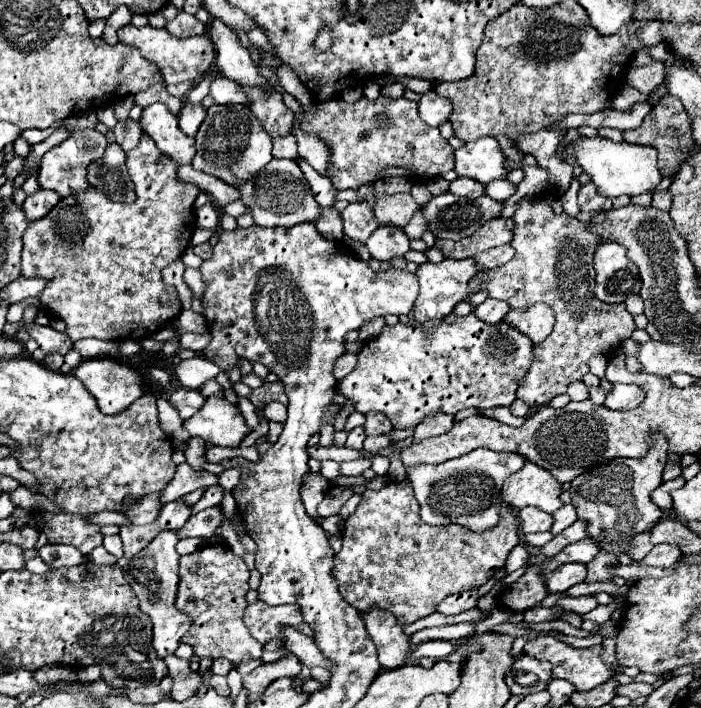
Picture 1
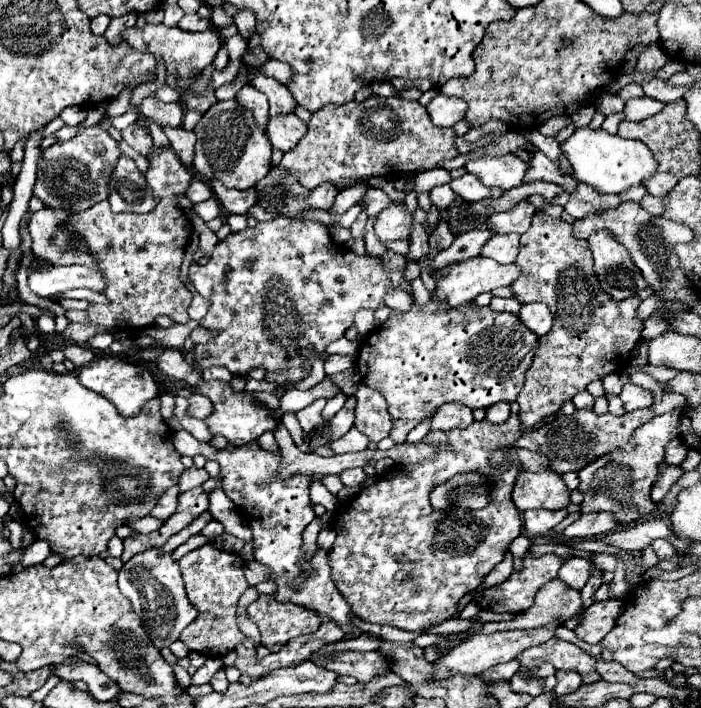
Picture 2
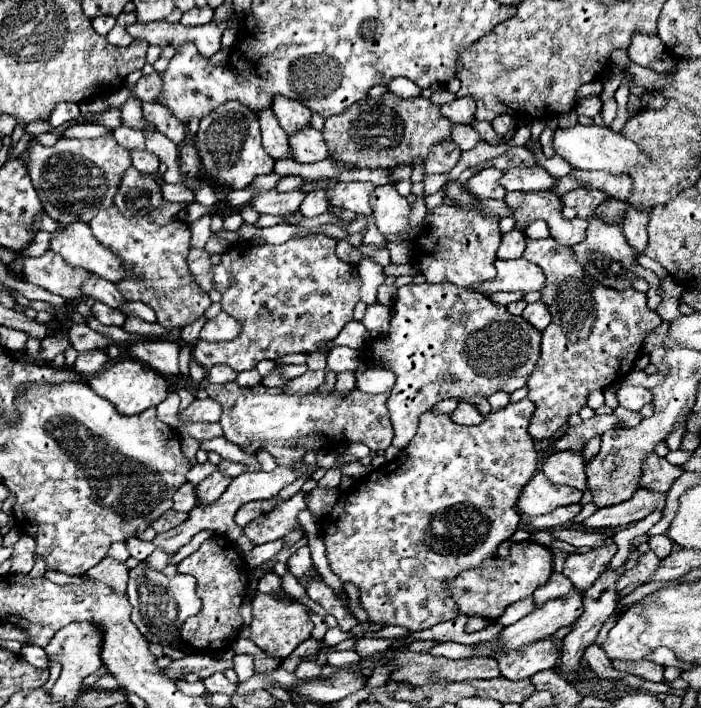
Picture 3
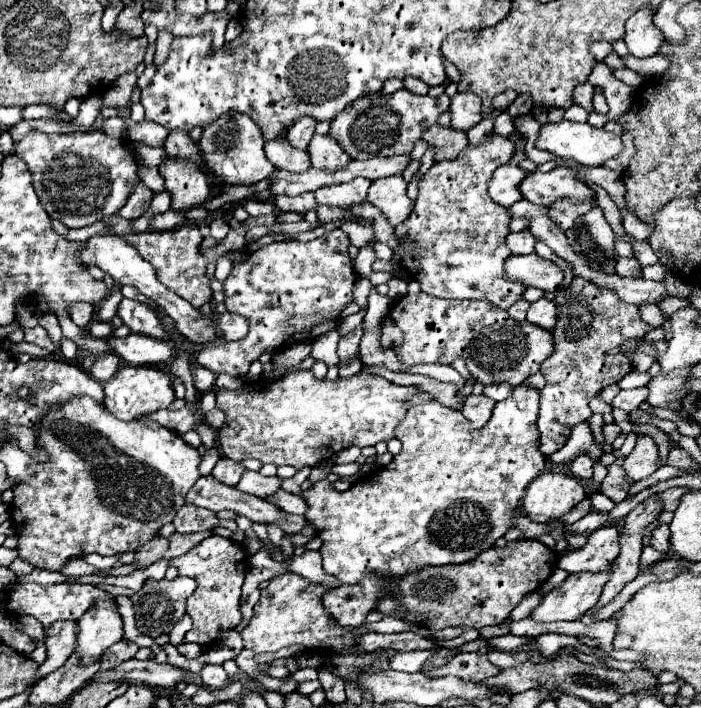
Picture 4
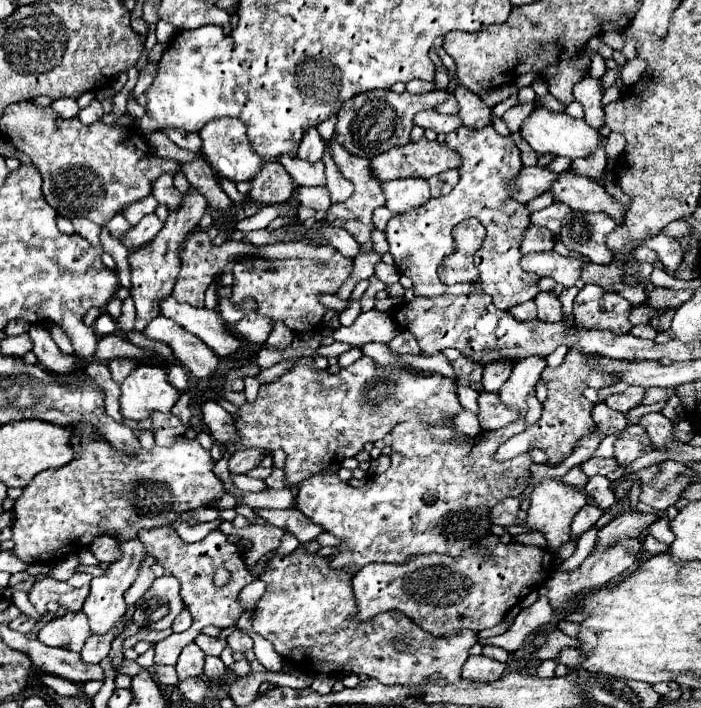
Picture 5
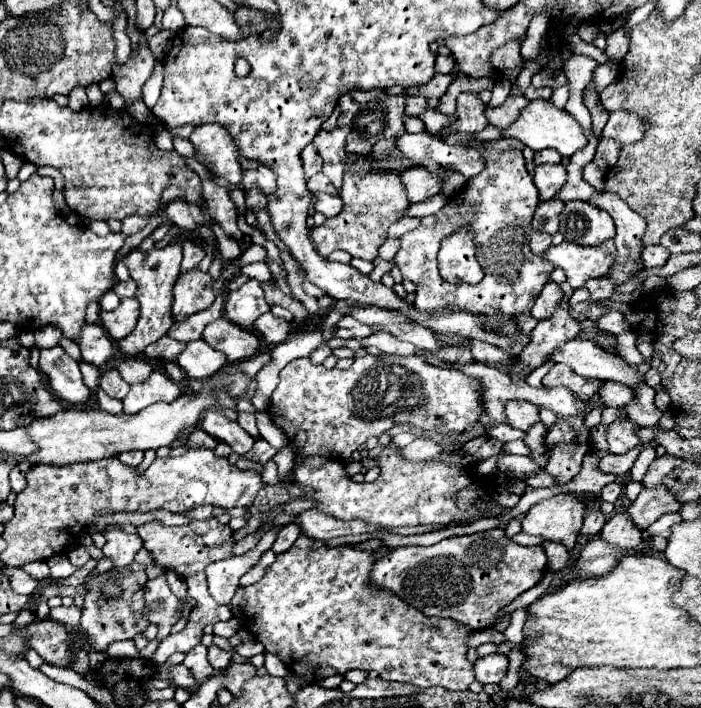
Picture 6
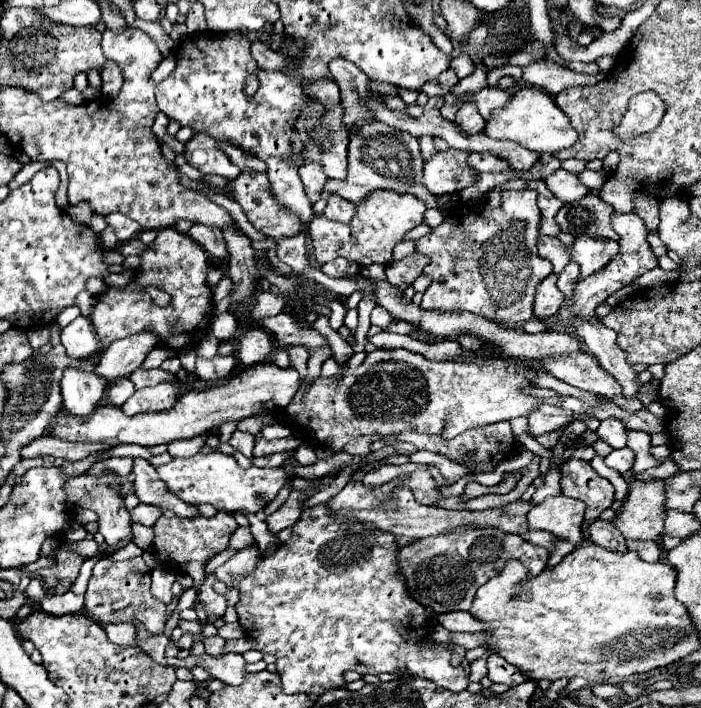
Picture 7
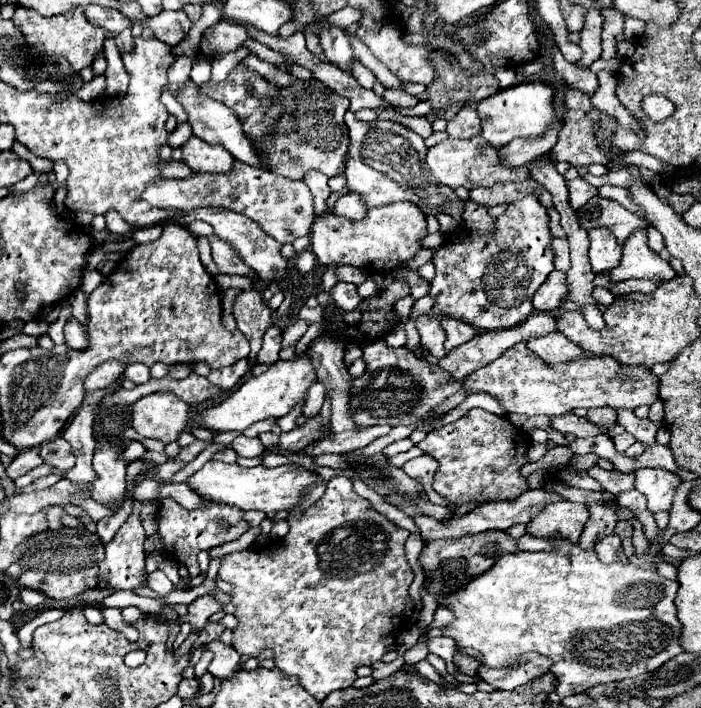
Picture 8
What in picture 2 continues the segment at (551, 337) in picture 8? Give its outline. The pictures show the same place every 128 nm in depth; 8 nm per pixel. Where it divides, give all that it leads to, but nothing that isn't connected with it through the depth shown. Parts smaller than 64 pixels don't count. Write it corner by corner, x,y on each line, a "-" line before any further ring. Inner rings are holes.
626,382
622,386
622,392
620,392
620,398
624,402
624,410
626,412
632,412
632,410
638,410
638,408
648,408
652,406
652,392
642,388
642,386
636,386
632,382

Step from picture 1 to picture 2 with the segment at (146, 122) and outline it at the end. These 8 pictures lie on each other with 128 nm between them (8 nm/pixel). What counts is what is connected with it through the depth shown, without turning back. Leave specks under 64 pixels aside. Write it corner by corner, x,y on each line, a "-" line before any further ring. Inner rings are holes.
162,126
162,132
168,136
172,150
178,154
178,158
184,162
184,166
192,166
194,160
194,144
196,144
196,136
194,132
184,130
182,126

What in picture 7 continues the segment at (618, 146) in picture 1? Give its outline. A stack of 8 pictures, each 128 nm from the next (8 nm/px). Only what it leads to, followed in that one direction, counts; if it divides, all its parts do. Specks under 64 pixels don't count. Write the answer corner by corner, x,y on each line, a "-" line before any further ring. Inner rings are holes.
524,88
512,96
512,100
494,112
494,116
486,122
486,136
496,138
496,140
514,140
522,144
524,148
530,148
534,152
558,152
564,148
570,148
576,140
578,134
570,126
568,116
556,106
554,98
538,88

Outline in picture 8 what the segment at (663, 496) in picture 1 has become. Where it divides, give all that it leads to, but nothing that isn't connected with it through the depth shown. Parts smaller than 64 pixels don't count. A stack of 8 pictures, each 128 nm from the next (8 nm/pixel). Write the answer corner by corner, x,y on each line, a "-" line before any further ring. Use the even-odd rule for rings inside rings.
592,408
592,410
588,410
588,420
592,420
592,424
604,428
606,436
610,436
612,428
616,426
616,412
612,408

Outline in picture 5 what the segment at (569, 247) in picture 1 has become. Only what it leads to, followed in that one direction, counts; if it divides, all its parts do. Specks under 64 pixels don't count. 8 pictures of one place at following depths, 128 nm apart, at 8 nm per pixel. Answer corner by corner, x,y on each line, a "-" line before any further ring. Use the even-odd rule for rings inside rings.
586,284
574,300
574,328
578,330
610,330
612,334
630,334
628,320
632,306
620,294
606,292
596,284
-
570,348
568,354
564,356
564,362
556,368
546,366
542,372
542,380
548,386
548,398
542,404
542,416
534,426
528,426
528,430
524,434
516,434
512,436
506,444
500,446
500,450
496,452
496,460
508,460
518,456
518,452
526,452
530,446
540,448
546,452
548,456
548,464
558,464
560,460
564,460
568,454
572,454
574,444
588,432
592,432
596,428
590,412
594,408
592,402
588,402
582,392
586,386
590,388
604,388
604,386
612,386
620,380
622,376
612,376
610,372
600,372
600,368
592,368
588,364
588,354
582,354
576,348

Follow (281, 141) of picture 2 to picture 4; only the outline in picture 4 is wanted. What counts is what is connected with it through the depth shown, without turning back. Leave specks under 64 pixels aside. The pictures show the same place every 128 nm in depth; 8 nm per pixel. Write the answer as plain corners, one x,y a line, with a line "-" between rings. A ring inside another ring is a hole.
314,134
308,144
308,156
316,168
342,168
350,162
350,156
330,136

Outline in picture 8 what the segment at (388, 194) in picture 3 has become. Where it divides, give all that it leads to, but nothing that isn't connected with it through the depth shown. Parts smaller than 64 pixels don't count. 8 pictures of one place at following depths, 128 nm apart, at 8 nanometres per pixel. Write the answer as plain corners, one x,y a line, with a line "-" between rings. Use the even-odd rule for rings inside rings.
474,136
468,140
454,140
448,138
432,148
428,148
428,156
426,156
426,164
430,166
434,178
444,184
450,186
452,190
456,190
458,186
464,186
466,190
472,188
480,188
480,186
494,186
496,182
516,182
516,180
526,180
530,178
526,168
502,168
498,164
498,150
492,148
482,136

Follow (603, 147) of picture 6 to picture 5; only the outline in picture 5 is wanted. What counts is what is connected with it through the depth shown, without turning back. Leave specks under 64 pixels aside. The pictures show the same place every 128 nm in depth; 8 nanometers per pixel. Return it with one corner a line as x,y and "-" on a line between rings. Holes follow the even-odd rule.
610,132
608,140
606,140
606,154
608,154
608,158
614,158
614,156
622,154
624,146
626,146
624,134
620,134
620,132

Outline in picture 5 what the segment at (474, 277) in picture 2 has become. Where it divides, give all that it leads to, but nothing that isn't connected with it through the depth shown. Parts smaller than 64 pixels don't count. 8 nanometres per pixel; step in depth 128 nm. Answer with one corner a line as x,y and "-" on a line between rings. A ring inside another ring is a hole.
538,252
538,254
522,256
520,266
526,272
538,274
540,278
552,278
556,284
574,286
574,282
578,280
580,270
582,270
582,260
564,258
564,256
552,254
552,252

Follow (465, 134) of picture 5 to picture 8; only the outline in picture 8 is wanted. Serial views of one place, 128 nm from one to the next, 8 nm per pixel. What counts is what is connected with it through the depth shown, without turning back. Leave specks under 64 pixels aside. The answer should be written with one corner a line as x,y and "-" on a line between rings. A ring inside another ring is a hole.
528,194
508,206
508,210
494,220
492,232
480,230
464,230
458,234
456,242
446,242
434,248
434,266
436,278
430,286
430,294
434,302
434,312
442,316
452,316
462,320
476,330
506,330
520,322
524,322
532,314
532,296
540,288
540,284
554,270
552,250
550,250
550,228
548,228
548,212
536,200
536,196

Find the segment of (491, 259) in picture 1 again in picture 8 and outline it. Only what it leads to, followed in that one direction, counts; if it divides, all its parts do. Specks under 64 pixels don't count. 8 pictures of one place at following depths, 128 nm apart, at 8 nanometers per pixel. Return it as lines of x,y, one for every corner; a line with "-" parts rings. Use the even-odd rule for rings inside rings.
552,238
552,252
554,252
554,266
556,266
556,270
566,272
566,270
570,268
570,250
568,250
568,240

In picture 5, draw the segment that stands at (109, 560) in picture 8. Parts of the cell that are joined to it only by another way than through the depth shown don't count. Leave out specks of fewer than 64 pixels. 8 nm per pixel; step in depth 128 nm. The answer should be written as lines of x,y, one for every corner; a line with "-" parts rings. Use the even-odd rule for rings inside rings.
122,618
120,624
112,632
104,634
104,636
90,634
88,640
86,640
86,644
84,644
84,648
80,650
82,664
100,664
102,658
106,658
108,652
110,652
110,642
124,630
124,624
126,624
126,618

